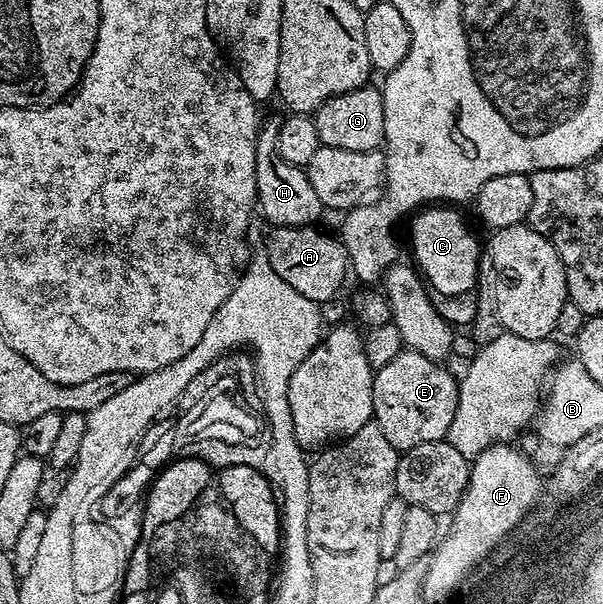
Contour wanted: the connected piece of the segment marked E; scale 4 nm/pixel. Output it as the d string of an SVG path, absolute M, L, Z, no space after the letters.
M403 350L388 362L388 366L377 369L374 373L372 386L372 406L374 407L373 423L384 430L384 438L392 442L392 446L399 453L407 452L412 446L420 446L420 442L436 442L446 439L448 430L452 426L452 418L456 414L458 405L459 381L448 369L437 360L424 358L424 354Z

